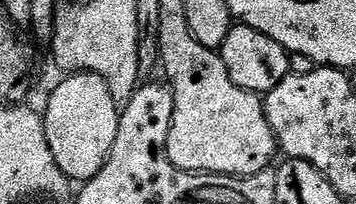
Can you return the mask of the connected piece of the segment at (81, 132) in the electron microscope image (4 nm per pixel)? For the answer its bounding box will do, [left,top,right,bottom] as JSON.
[43,71,119,185]

